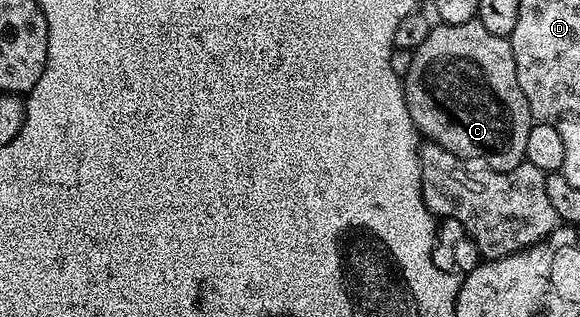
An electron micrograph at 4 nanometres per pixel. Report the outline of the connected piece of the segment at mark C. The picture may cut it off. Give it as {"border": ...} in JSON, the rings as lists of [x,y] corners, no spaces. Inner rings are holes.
{"border":[[[476,18],[459,24],[438,22],[431,27],[428,38],[414,49],[409,60],[406,72],[404,68],[406,105],[414,127],[429,143],[444,146],[444,150],[462,160],[479,160],[501,172],[512,170],[525,161],[528,130],[532,123],[530,103],[524,98],[524,90],[520,90],[516,58],[507,37],[484,30]]]}

